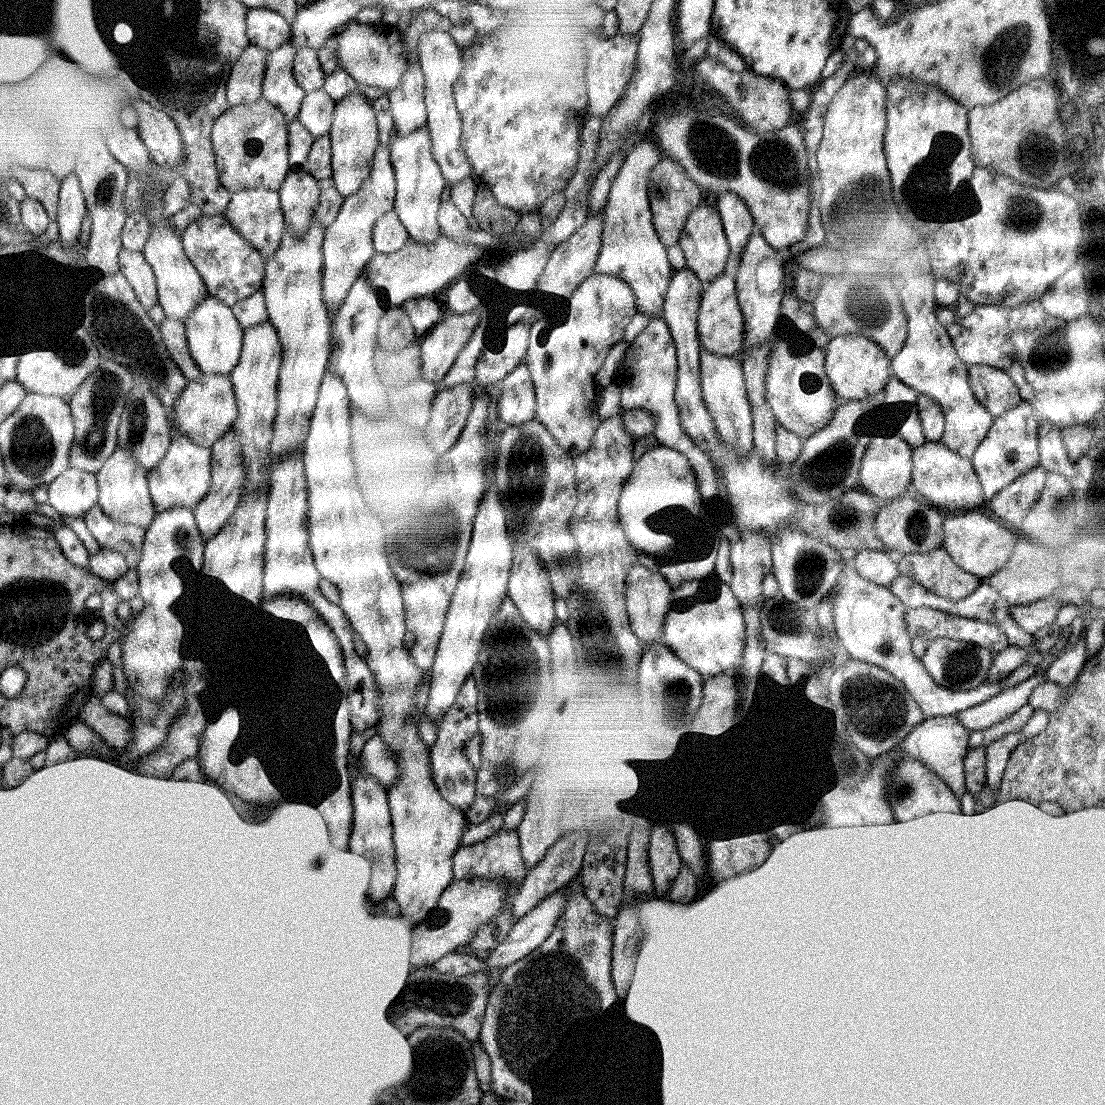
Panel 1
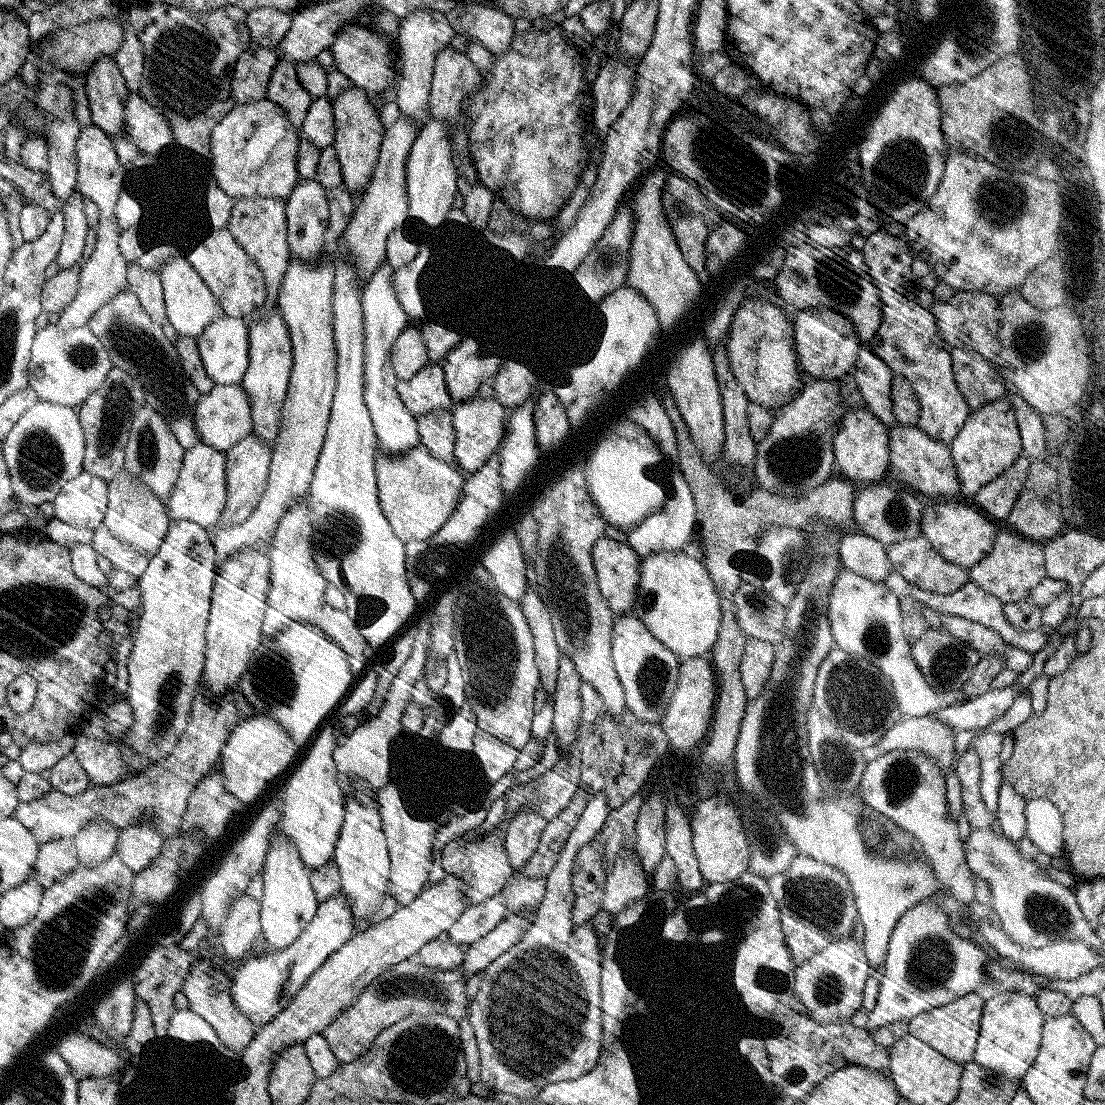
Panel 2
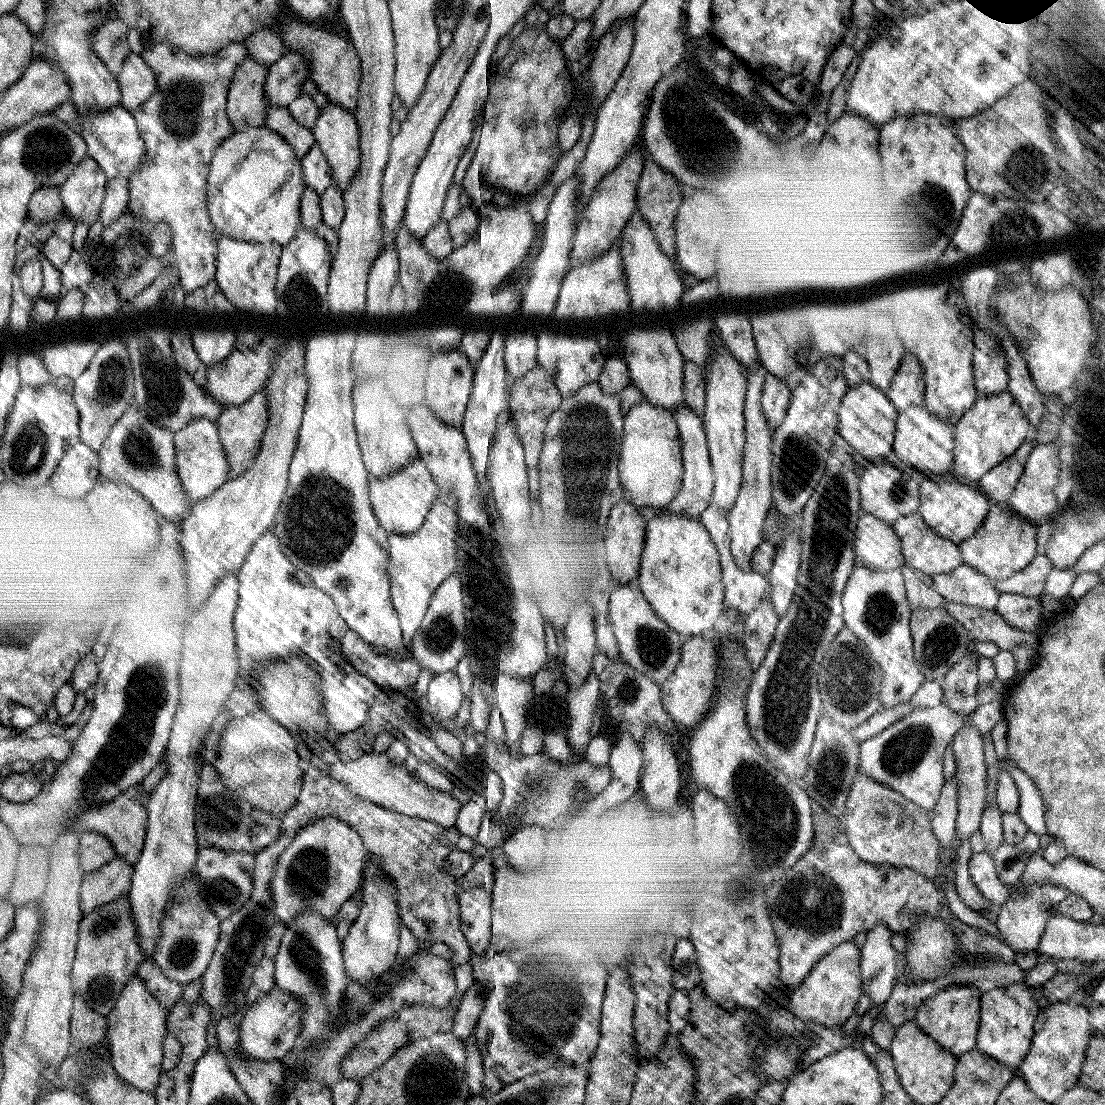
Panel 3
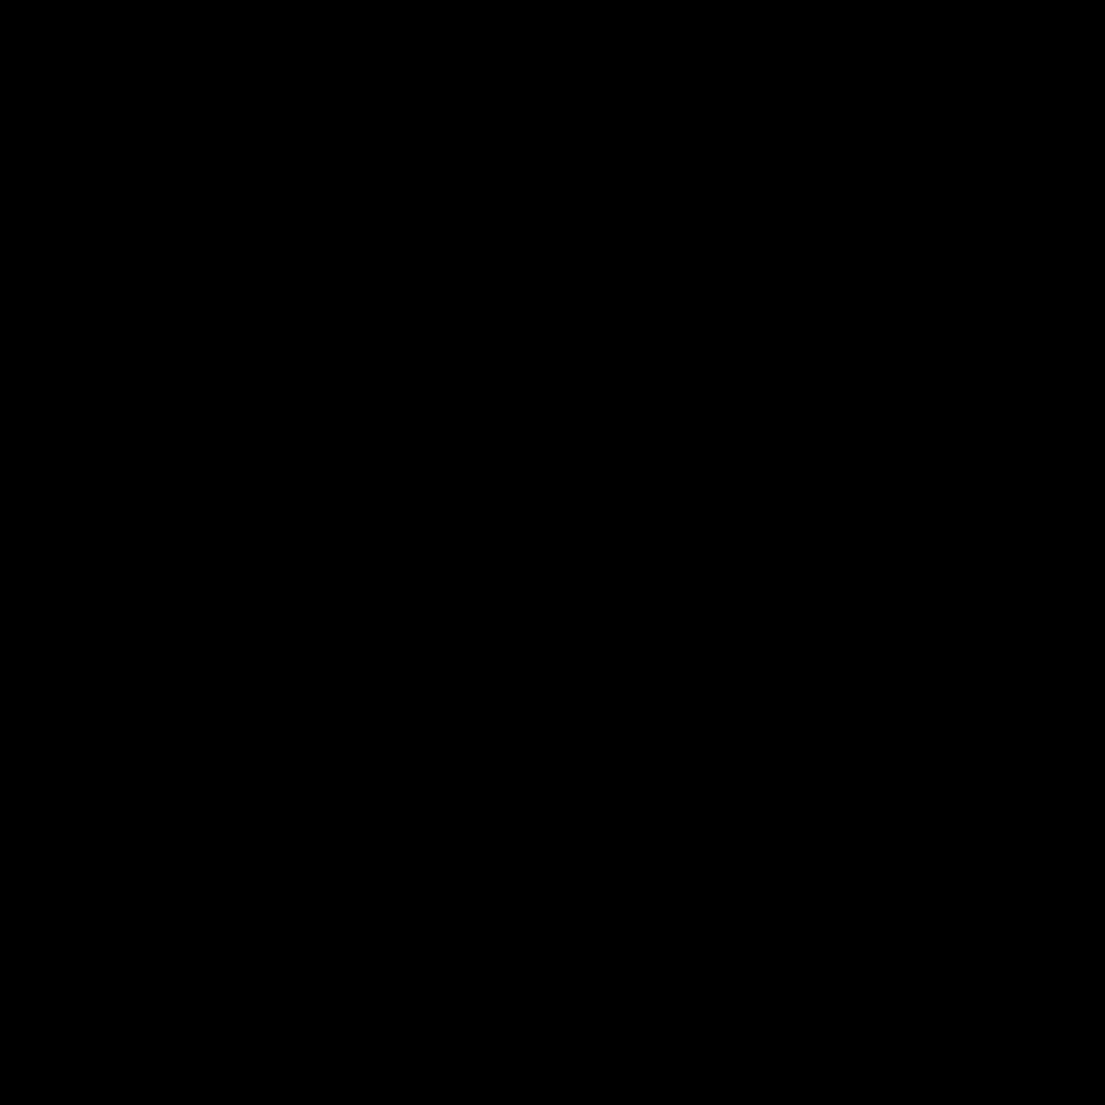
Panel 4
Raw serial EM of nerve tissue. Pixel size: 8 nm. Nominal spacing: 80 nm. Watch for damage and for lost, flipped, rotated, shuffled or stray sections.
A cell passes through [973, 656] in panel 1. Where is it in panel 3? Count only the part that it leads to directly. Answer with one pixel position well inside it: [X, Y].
[940, 642]

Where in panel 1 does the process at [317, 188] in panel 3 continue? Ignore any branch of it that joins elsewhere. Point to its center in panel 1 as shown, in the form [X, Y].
[318, 113]

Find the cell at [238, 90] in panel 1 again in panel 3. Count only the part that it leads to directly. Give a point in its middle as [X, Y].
[247, 107]

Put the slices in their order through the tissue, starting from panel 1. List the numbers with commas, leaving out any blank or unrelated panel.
1, 2, 3

